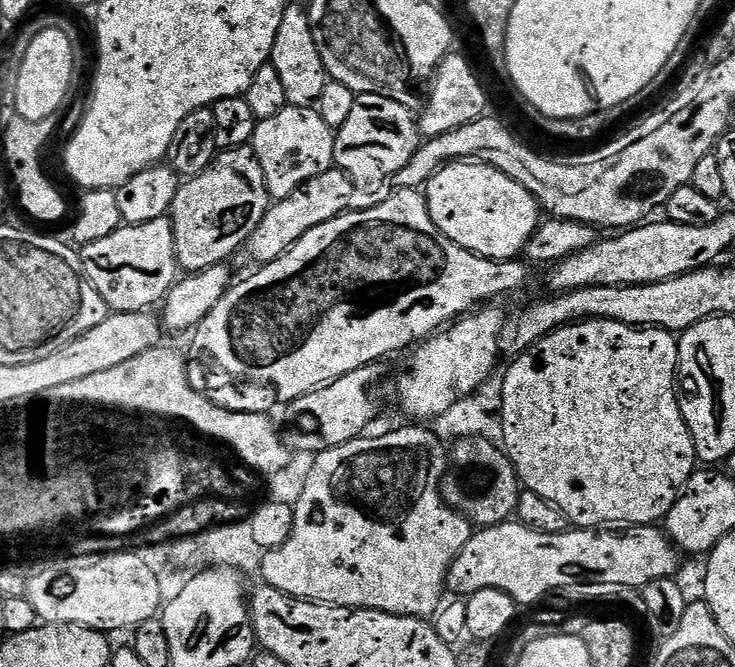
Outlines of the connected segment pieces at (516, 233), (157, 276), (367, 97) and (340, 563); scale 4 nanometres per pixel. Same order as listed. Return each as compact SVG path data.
M445 164L428 181L426 195L434 226L458 246L491 260L517 259L542 219L540 203L518 182L489 164Z
M168 216L154 218L154 222L124 224L114 234L83 245L79 253L86 278L112 312L149 311L151 304L163 301L178 279L174 230Z
M361 92L357 95L350 118L335 133L334 164L357 185L372 184L375 180L387 181L410 158L414 158L422 143L417 117L413 109L385 96Z
M412 427L416 428L396 428L393 432L382 433L381 436L365 435L361 439L351 440L337 448L324 448L321 451L321 456L313 462L312 469L304 480L304 493L294 500L292 510L294 526L290 530L290 538L286 538L286 542L280 548L273 548L264 553L259 575L264 576L263 583L267 587L276 588L279 592L296 596L300 600L314 600L318 604L334 604L338 608L373 608L395 616L435 617L445 599L443 596L446 596L450 566L462 550L462 546L470 542L474 525L456 509L451 508L440 493L444 473L450 464L450 452L445 441L440 440L431 427Z

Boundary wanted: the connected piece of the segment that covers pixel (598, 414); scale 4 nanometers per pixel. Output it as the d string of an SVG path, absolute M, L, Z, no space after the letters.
M582 320L579 324L568 324L551 332L530 348L525 348L520 356L502 376L502 447L510 463L514 466L516 476L527 491L554 502L562 514L566 514L569 525L580 530L600 530L605 526L639 526L655 525L667 517L680 493L684 491L692 473L697 471L698 461L696 447L690 430L682 418L680 398L678 395L678 365L680 363L680 346L673 333L662 328L636 328L632 324L623 324L613 320Z

